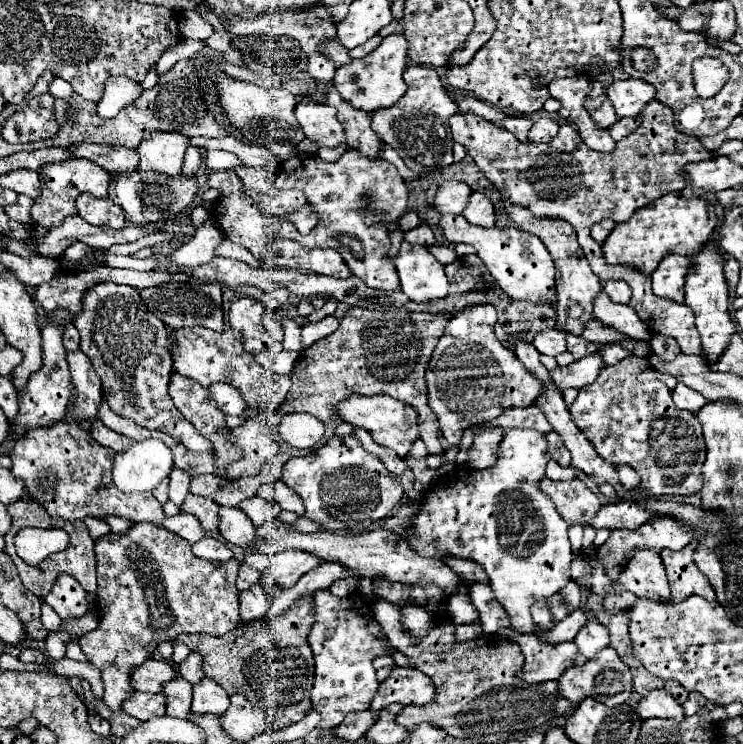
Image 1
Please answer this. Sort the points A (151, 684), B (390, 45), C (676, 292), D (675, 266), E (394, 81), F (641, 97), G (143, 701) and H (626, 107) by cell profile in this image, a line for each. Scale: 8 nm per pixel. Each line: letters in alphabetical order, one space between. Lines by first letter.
A
B E
C D
F H
G

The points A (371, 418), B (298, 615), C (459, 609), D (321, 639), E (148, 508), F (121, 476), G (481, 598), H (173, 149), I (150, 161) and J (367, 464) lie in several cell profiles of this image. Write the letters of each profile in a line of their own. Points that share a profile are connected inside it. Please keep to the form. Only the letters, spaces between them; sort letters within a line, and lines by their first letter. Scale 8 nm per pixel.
A
B
C
D
E
F
G
H I
J

